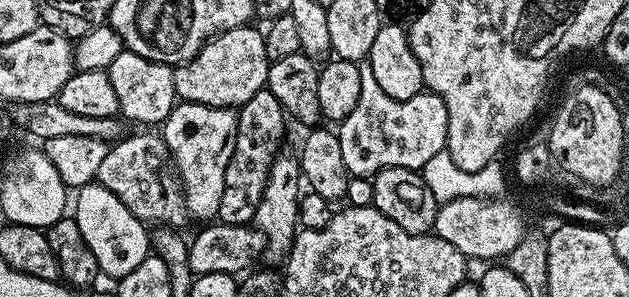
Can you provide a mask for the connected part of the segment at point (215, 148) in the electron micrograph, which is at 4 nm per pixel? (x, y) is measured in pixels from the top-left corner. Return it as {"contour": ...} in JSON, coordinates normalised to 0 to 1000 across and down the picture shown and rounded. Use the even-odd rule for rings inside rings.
{"contour":[[[294,340],[278,343],[273,380],[266,394],[264,411],[256,418],[254,451],[270,505],[277,572],[281,576],[283,599],[289,606],[289,646],[296,667],[296,717],[304,741],[340,744],[347,737],[350,663],[356,663],[356,596],[362,569],[362,542],[375,502],[377,431],[378,374],[374,364],[339,360]]]}

